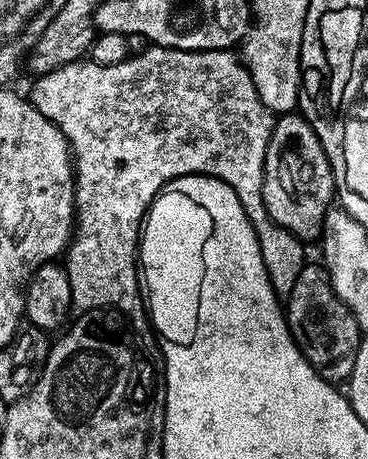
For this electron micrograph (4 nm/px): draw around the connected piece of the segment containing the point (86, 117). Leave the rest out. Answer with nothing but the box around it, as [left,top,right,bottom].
[29,46,276,331]

